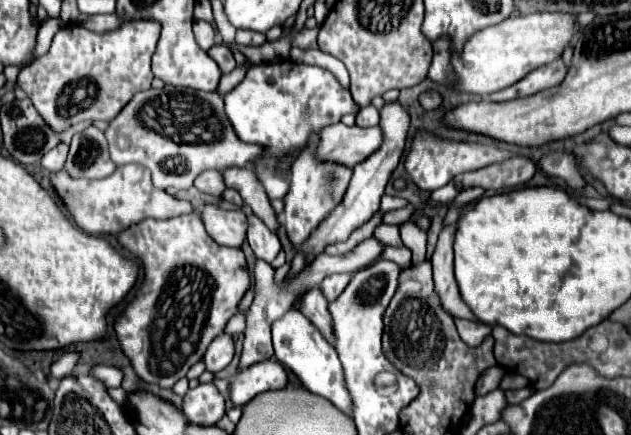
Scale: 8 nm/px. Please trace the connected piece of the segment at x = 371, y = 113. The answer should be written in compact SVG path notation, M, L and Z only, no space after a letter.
M365 106L357 112L357 126L377 126L379 110L375 106Z

